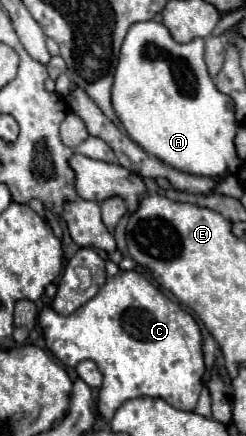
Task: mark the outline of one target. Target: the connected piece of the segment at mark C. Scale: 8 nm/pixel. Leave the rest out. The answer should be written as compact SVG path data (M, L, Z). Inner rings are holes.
M138 272L108 278L102 290L76 312L62 316L44 306L38 314L46 348L66 366L94 360L104 374L98 410L110 420L122 402L138 396L162 398L178 410L194 410L204 374L202 336L194 318Z

